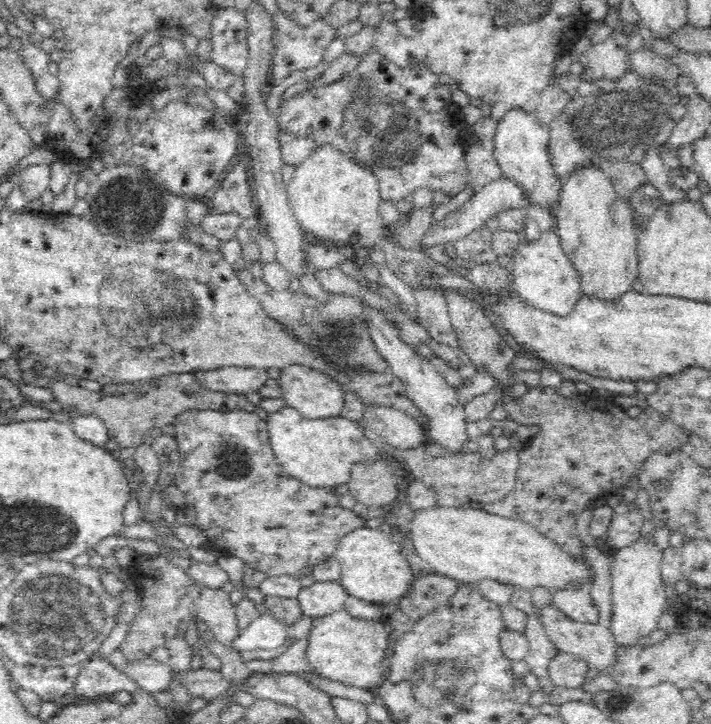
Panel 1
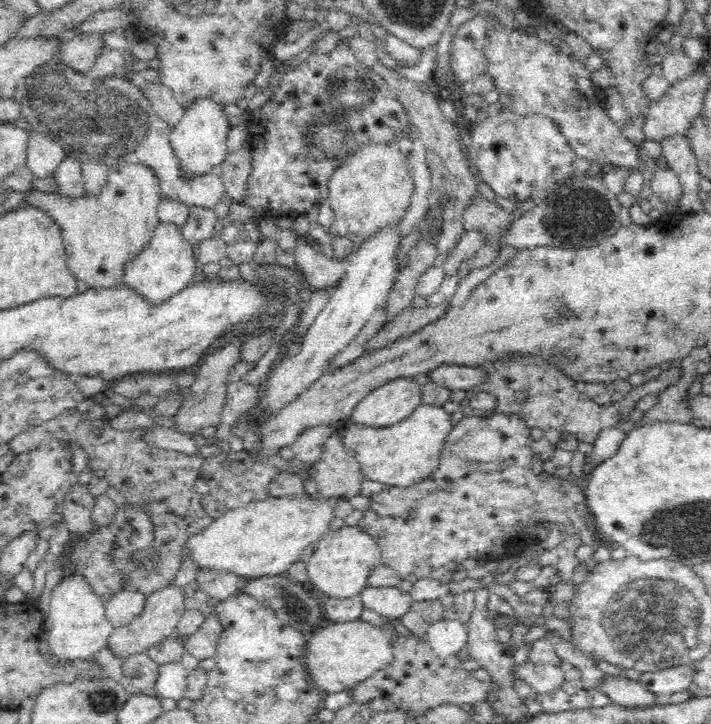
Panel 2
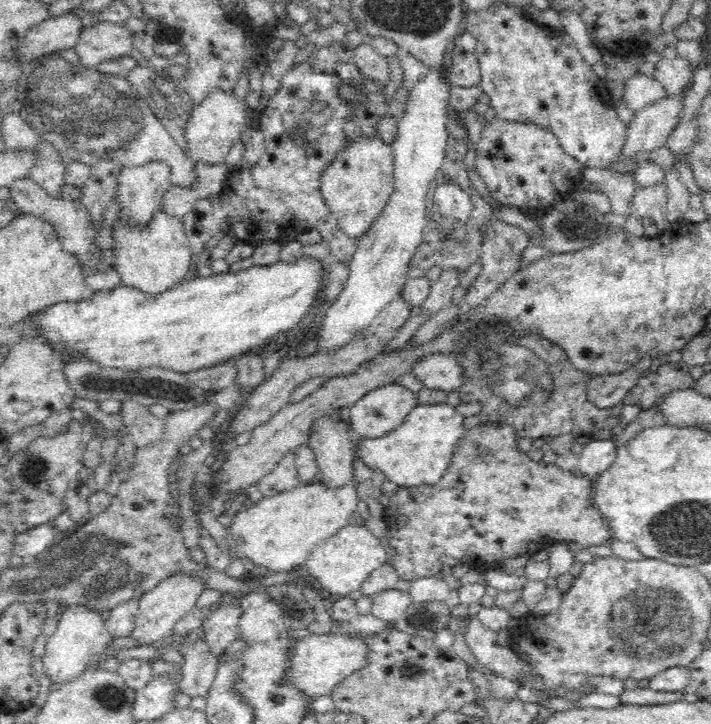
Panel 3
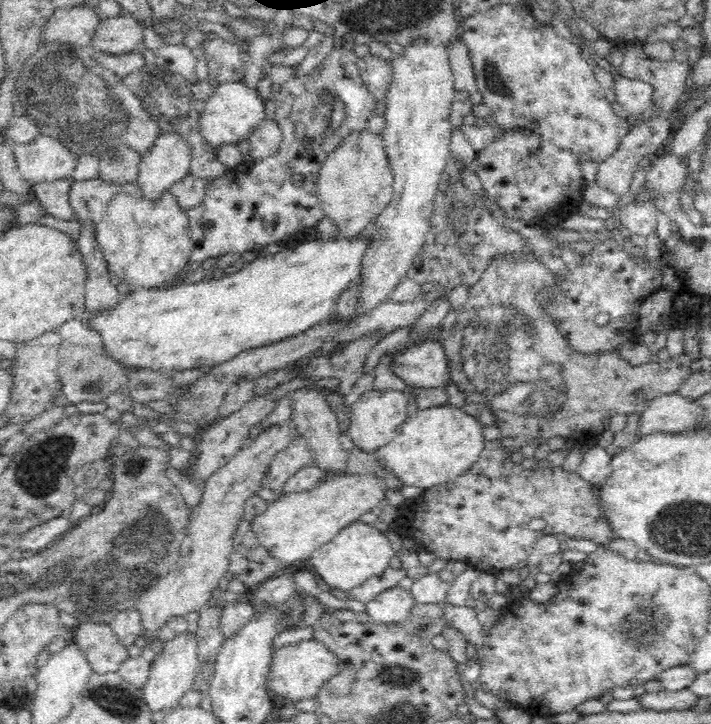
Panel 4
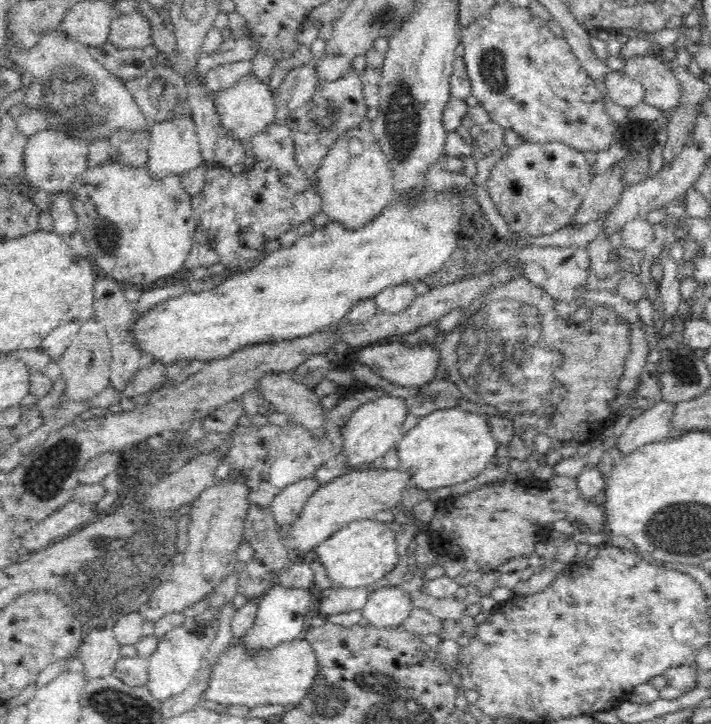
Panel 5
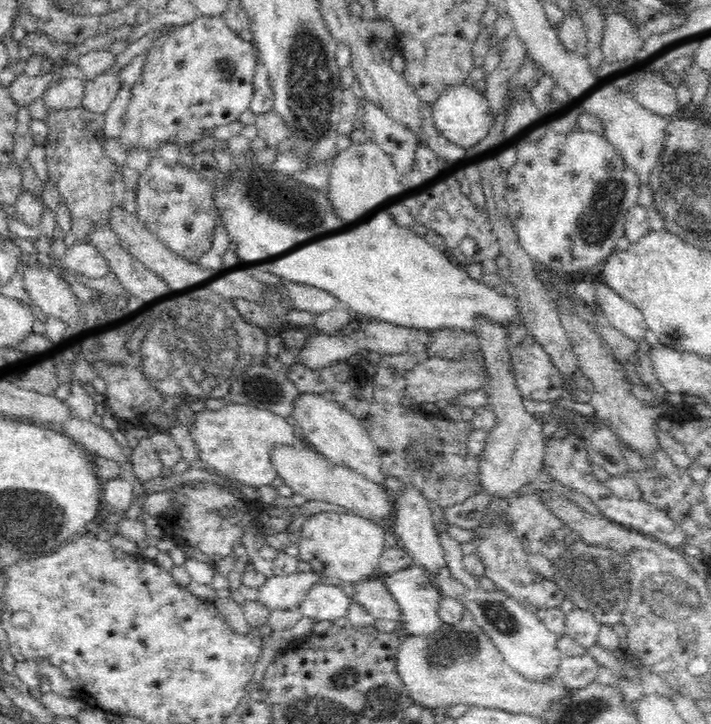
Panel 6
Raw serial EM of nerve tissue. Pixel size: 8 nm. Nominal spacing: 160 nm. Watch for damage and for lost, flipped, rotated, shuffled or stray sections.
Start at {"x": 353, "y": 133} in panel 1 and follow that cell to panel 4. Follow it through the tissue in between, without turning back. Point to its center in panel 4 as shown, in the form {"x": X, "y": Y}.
{"x": 258, "y": 206}

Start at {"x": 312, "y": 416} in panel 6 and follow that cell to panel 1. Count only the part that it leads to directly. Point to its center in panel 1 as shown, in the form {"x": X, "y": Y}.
{"x": 315, "y": 395}

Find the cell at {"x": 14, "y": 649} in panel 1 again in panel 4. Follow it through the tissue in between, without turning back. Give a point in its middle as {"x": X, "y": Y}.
{"x": 618, "y": 623}

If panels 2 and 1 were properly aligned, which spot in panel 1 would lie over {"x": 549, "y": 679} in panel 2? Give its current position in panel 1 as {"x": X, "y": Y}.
{"x": 161, "y": 679}

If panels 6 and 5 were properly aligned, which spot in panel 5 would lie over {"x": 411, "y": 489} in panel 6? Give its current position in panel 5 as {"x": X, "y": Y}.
{"x": 296, "y": 495}

